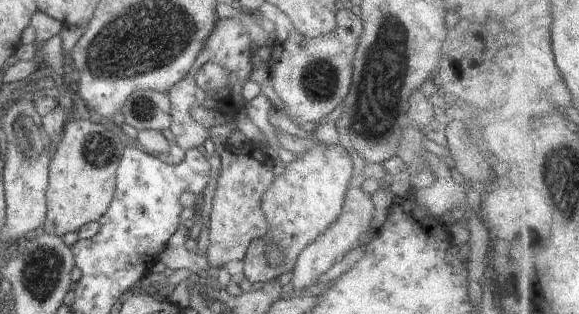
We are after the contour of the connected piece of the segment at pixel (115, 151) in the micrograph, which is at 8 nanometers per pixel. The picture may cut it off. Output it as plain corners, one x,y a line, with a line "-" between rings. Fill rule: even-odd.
77,116
64,126
60,143
53,145
54,158
49,163
48,185
45,191
47,210
41,230
48,235
62,237
68,232
78,231
88,222
98,221
112,203
117,186
117,169
125,148
107,122
94,124
90,120
82,120

